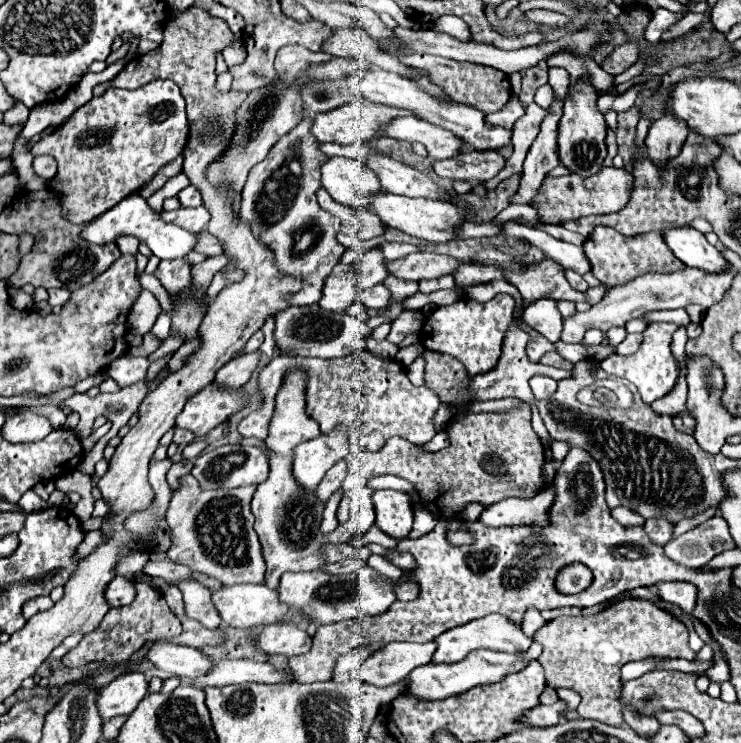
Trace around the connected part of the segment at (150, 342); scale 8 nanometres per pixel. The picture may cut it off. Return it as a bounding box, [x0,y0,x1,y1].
[129,334,160,356]

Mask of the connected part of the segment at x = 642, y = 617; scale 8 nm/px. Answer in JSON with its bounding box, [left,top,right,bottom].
[534,598,694,726]

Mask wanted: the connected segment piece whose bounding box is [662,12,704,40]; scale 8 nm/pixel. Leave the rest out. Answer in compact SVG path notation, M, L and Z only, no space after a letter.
M688 12L682 20L680 20L680 24L676 24L676 26L672 26L664 36L662 36L662 40L672 40L672 38L676 38L676 36L680 36L680 34L684 34L684 32L688 32L690 28L694 28L694 26L698 26L700 22L704 20L704 14L696 14L696 12Z

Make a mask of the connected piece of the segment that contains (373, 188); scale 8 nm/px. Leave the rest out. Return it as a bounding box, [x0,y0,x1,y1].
[322,158,380,210]

